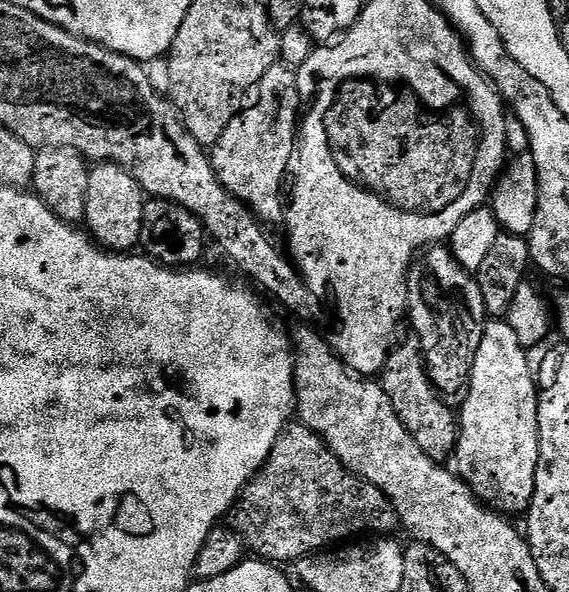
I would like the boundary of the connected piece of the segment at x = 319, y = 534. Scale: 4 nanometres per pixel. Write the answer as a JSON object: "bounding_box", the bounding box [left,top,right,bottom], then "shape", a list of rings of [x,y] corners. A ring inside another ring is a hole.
{"bounding_box":[231,422,399,566],"shape":[[[300,422],[285,425],[270,450],[265,465],[254,473],[244,490],[237,495],[237,501],[231,509],[232,516],[232,531],[245,541],[246,549],[260,559],[278,566],[285,566],[288,560],[296,562],[330,546],[352,541],[349,539],[360,532],[392,533],[389,531],[393,527],[396,529],[399,524],[395,506],[386,498],[383,490],[347,471],[343,462],[339,462],[332,450],[317,437],[315,430]]]}

